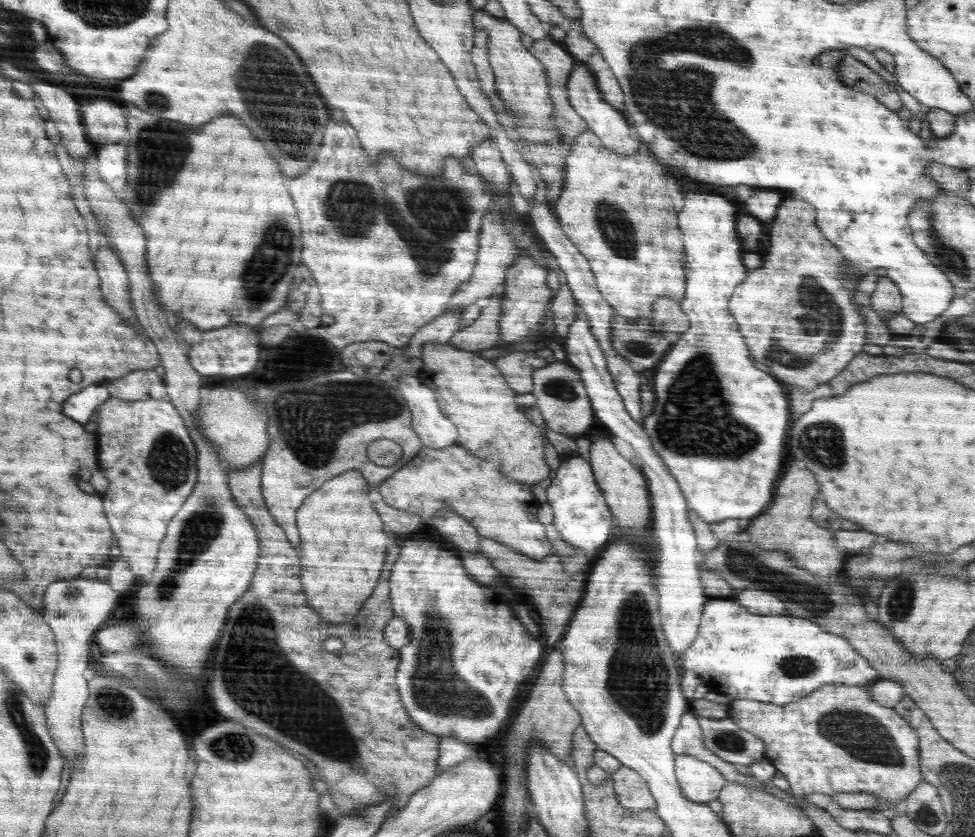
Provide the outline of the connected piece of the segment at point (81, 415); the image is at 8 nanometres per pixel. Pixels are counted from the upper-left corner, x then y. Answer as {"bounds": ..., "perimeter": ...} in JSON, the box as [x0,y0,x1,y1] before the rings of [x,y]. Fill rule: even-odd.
{"bounds":[68,384,112,424],"perimeter":[[[109,384],[106,386],[92,386],[84,390],[84,394],[76,394],[76,398],[68,404],[68,416],[76,418],[80,424],[90,424],[98,407],[111,400],[112,394]]]}

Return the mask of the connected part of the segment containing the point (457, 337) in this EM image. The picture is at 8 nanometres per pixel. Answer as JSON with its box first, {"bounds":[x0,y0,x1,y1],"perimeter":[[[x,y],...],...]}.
{"bounds":[449,293,502,353],"perimeter":[[[498,293],[490,296],[488,306],[481,309],[471,326],[455,332],[449,344],[454,349],[470,353],[499,346],[500,315],[502,294]]]}

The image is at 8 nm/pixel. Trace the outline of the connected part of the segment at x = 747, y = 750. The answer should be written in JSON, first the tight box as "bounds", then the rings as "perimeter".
{"bounds":[698,716,765,769],"perimeter":[[[729,716],[720,720],[698,717],[698,726],[704,746],[724,762],[745,769],[754,761],[765,760],[764,742],[748,730],[742,730]]]}

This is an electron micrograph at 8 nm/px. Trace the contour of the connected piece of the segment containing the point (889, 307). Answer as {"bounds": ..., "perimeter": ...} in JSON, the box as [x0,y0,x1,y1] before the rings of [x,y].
{"bounds":[870,277,902,322],"perimeter":[[[879,277],[871,294],[870,304],[882,322],[902,312],[902,296],[899,288],[888,277]]]}

